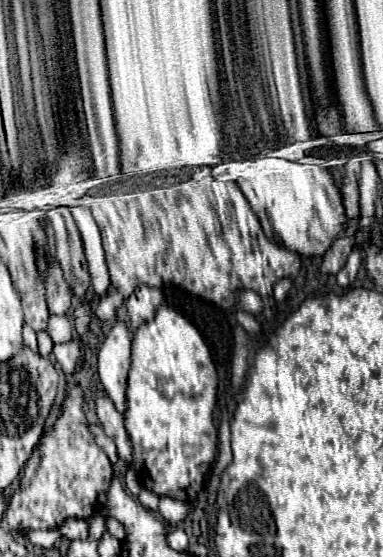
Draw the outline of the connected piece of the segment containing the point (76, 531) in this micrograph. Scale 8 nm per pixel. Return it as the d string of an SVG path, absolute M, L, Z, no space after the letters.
M66 519L66 523L60 527L60 533L64 537L72 539L86 539L90 531L90 523L86 519Z

